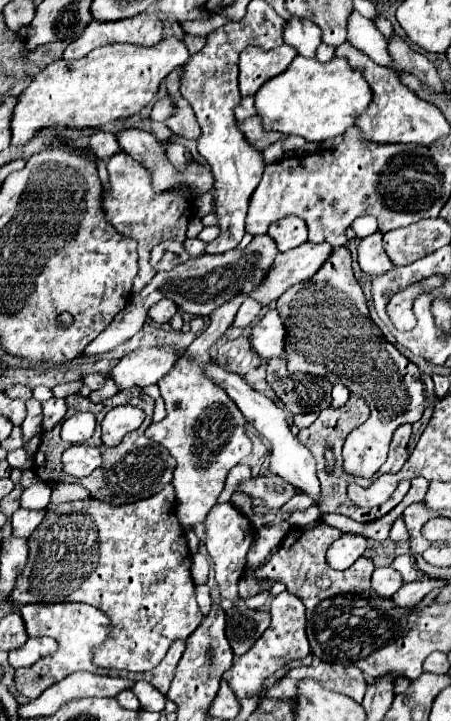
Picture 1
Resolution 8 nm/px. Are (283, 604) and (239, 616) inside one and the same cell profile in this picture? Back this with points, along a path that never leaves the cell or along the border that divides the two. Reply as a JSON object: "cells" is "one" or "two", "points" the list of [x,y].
{"cells":"two","points":[[235,658],[247,653],[264,634],[264,631],[268,629],[271,623],[269,611]]}

